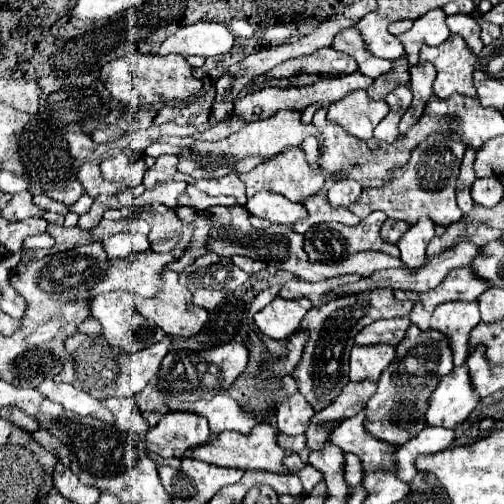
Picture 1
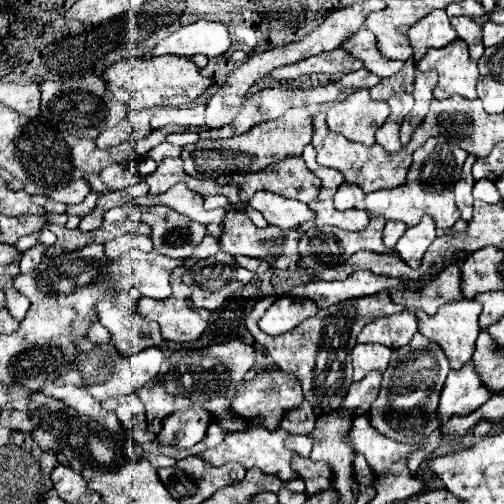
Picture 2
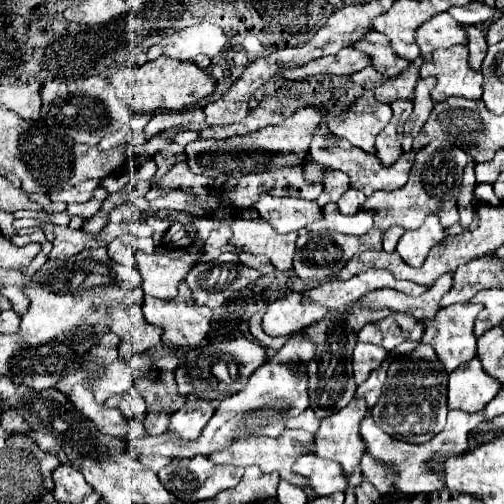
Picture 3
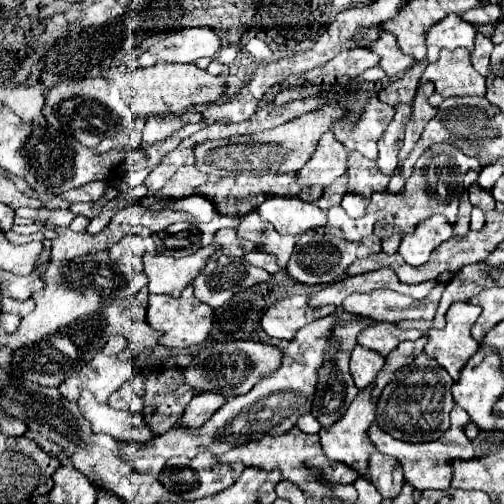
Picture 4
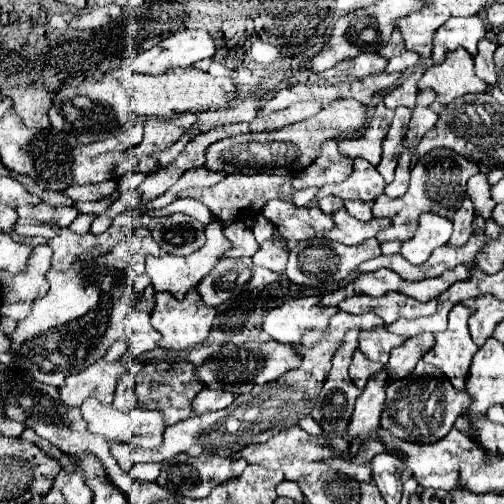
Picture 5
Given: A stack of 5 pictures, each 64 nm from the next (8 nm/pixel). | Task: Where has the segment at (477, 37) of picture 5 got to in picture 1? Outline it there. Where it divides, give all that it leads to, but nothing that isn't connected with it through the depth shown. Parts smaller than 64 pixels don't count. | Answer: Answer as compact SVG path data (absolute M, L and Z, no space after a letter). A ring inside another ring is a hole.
M432 10L432 12L426 12L422 18L414 20L414 28L400 34L398 38L406 48L410 66L414 66L414 64L418 64L422 44L428 44L428 46L442 44L444 40L448 40L450 34L452 32L446 26L444 10Z

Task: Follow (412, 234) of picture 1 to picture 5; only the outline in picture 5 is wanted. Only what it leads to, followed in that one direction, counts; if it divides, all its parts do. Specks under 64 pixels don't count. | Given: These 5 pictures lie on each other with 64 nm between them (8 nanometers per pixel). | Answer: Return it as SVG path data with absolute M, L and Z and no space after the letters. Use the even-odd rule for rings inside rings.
M422 214L414 238L402 242L402 256L412 264L428 260L434 248L446 244L452 236L452 222L436 214Z

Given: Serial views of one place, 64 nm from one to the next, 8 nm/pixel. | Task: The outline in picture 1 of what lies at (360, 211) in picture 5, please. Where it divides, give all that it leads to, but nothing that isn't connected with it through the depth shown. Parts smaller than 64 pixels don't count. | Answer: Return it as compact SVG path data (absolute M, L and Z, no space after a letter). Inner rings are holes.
M340 180L328 192L328 200L330 200L330 204L334 208L338 208L338 206L348 208L352 202L356 202L360 198L360 194L362 194L362 188L360 188L358 182L354 182L354 180Z

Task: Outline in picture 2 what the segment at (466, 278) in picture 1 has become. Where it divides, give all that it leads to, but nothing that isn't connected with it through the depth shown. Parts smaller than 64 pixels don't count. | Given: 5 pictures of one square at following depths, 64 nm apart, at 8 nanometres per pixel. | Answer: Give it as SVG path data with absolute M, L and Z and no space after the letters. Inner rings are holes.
M460 264L448 266L440 272L440 276L428 284L428 288L422 288L420 292L408 292L406 296L394 296L390 294L394 304L404 304L406 308L420 308L428 316L436 314L436 310L446 302L458 302L462 300L460 292Z

